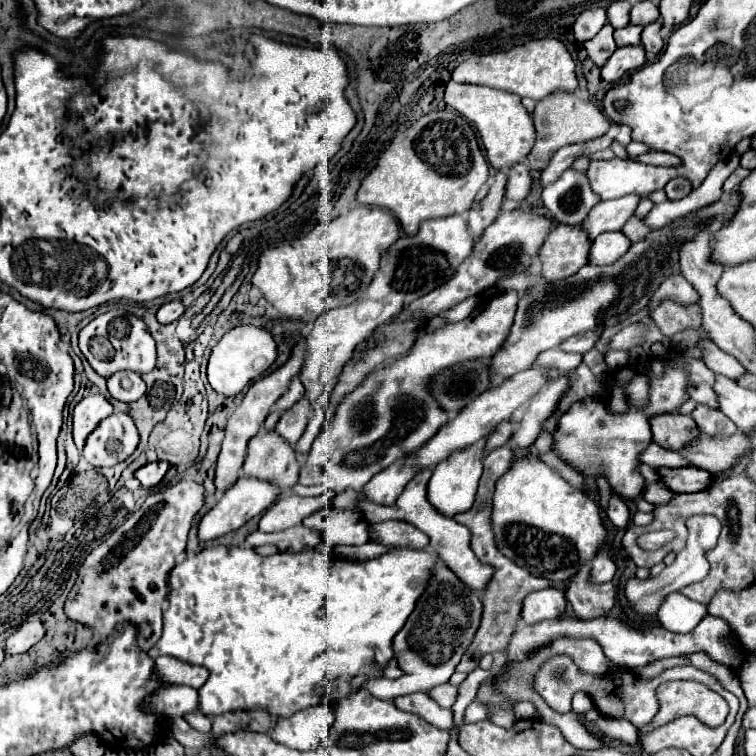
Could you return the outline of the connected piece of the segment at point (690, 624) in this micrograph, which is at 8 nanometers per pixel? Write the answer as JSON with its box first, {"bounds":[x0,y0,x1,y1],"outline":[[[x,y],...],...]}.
{"bounds":[657,591,707,632],"outline":[[[676,591],[670,593],[659,606],[657,618],[669,632],[691,632],[691,628],[695,628],[705,614],[707,610],[703,604],[693,602],[685,594]]]}

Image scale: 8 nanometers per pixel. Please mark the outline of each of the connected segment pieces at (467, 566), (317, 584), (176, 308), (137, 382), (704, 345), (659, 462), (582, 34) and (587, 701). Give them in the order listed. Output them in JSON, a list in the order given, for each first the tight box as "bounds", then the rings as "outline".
[{"bounds":[359,468,495,594],"outline":[[[425,468],[421,470],[419,474],[415,474],[404,488],[404,492],[397,498],[395,504],[391,506],[383,506],[383,504],[375,504],[371,500],[365,500],[361,498],[359,504],[361,504],[361,512],[363,512],[363,518],[373,524],[373,522],[383,522],[383,520],[405,520],[409,524],[413,524],[415,528],[419,528],[421,532],[425,532],[429,538],[431,538],[431,546],[435,548],[435,552],[441,556],[441,560],[451,568],[455,570],[455,574],[471,588],[475,588],[479,594],[485,594],[485,588],[487,584],[491,582],[491,576],[495,574],[495,568],[489,566],[489,564],[483,564],[479,562],[479,558],[473,554],[471,550],[471,532],[465,528],[465,524],[459,524],[455,522],[453,518],[441,514],[439,510],[435,510],[431,506],[431,502],[427,500],[427,482],[431,478],[433,470],[431,468]]]},{"bounds":[149,546,439,720],"outline":[[[243,546],[203,548],[199,554],[185,558],[181,564],[177,564],[171,570],[167,608],[163,610],[163,634],[161,634],[161,640],[155,644],[155,648],[151,648],[149,656],[173,656],[173,658],[181,658],[181,662],[203,666],[209,670],[209,680],[199,690],[199,710],[209,718],[215,718],[227,712],[261,710],[261,712],[267,712],[269,716],[275,716],[277,720],[285,720],[299,710],[319,706],[325,702],[337,702],[339,698],[347,698],[363,690],[373,676],[375,678],[383,676],[387,662],[395,656],[393,636],[403,628],[405,620],[413,612],[417,598],[423,594],[423,588],[427,586],[427,576],[431,574],[431,568],[437,562],[439,562],[437,554],[429,554],[425,550],[411,550],[411,548],[401,548],[399,552],[387,552],[387,556],[379,556],[367,562],[339,558],[333,564],[329,564],[327,554],[317,550],[303,550],[297,554],[277,552],[271,556],[261,556],[253,548],[243,548]]]},{"bounds":[157,302,185,324],"outline":[[[167,302],[167,304],[163,304],[159,310],[157,310],[157,320],[161,322],[161,324],[171,324],[173,320],[177,320],[181,314],[185,312],[185,306],[183,306],[183,302]]]},{"bounds":[107,370,147,404],"outline":[[[123,370],[123,372],[113,374],[107,380],[107,388],[109,388],[109,394],[115,400],[121,400],[121,402],[127,402],[127,404],[139,400],[147,390],[147,386],[143,384],[143,378],[137,372],[131,372],[131,370]]]},{"bounds":[697,338,745,380],"outline":[[[701,338],[697,342],[697,348],[701,350],[703,354],[703,362],[709,366],[709,370],[713,370],[715,374],[721,374],[721,376],[727,376],[731,380],[739,378],[741,374],[745,374],[745,368],[735,360],[735,356],[723,352],[721,348],[717,348],[715,344],[711,344],[711,340],[707,338]]]},{"bounds":[639,442,687,468],"outline":[[[649,442],[649,446],[639,454],[639,460],[643,464],[649,464],[651,468],[679,468],[687,466],[687,460],[681,458],[679,452],[665,450],[655,442]]]},{"bounds":[573,8,607,42],"outline":[[[589,8],[589,10],[583,10],[575,24],[573,24],[573,34],[577,38],[577,42],[587,42],[591,40],[603,26],[607,24],[607,16],[605,16],[605,10],[603,8]]]},{"bounds":[571,694,593,714],"outline":[[[575,694],[575,696],[573,696],[573,706],[571,706],[571,710],[573,710],[575,714],[585,714],[591,706],[593,706],[593,700],[591,700],[587,694]]]}]

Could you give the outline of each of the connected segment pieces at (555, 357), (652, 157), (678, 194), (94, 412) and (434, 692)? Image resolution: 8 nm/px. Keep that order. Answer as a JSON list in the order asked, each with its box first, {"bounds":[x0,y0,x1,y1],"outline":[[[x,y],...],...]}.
[{"bounds":[535,350,583,372],"outline":[[[547,350],[547,352],[541,352],[535,360],[535,364],[541,364],[541,360],[551,360],[551,366],[557,368],[559,372],[569,372],[577,366],[577,362],[583,360],[581,354],[569,354],[569,352],[563,352],[563,350]]]},{"bounds":[629,152,681,166],"outline":[[[645,152],[645,154],[629,158],[629,160],[653,164],[653,166],[679,166],[681,164],[681,160],[677,156],[671,156],[671,154],[665,154],[665,152]]]},{"bounds":[663,178,691,200],"outline":[[[675,178],[663,190],[665,190],[665,194],[667,194],[669,200],[679,200],[679,198],[683,198],[683,196],[687,196],[691,192],[691,184],[689,184],[689,180]]]},{"bounds":[73,394,113,450],"outline":[[[103,394],[87,396],[75,406],[75,410],[73,410],[73,440],[79,450],[83,450],[87,436],[109,414],[113,414],[113,406]]]},{"bounds":[427,682,457,708],"outline":[[[449,682],[447,684],[439,684],[435,688],[431,688],[427,692],[439,706],[443,708],[451,708],[455,704],[455,698],[457,698],[457,686],[451,686]]]}]

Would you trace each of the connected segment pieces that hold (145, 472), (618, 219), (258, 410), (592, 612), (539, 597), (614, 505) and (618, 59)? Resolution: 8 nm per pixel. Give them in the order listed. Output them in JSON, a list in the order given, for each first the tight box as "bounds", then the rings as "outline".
[{"bounds":[135,462,169,488],"outline":[[[151,462],[151,464],[141,466],[135,472],[135,478],[141,482],[143,488],[151,488],[151,486],[157,486],[161,482],[161,478],[165,476],[167,470],[169,470],[167,462]]]},{"bounds":[583,196,639,242],"outline":[[[623,196],[617,200],[599,202],[591,208],[589,216],[583,220],[583,230],[593,242],[603,232],[617,232],[625,224],[625,220],[633,214],[639,204],[639,196]]]},{"bounds":[215,342,305,490],"outline":[[[297,342],[291,350],[291,356],[289,360],[273,370],[271,374],[265,374],[263,378],[259,378],[251,388],[249,392],[245,394],[241,406],[233,412],[233,416],[227,420],[227,428],[225,428],[225,438],[223,438],[223,444],[221,444],[221,454],[219,454],[219,462],[217,462],[217,472],[215,472],[215,486],[217,490],[225,490],[229,488],[235,480],[237,480],[237,470],[239,466],[243,464],[243,458],[245,458],[245,448],[247,448],[247,442],[257,434],[257,430],[261,428],[261,424],[265,422],[267,414],[271,412],[273,404],[287,392],[289,384],[291,384],[291,378],[297,376],[301,372],[305,364],[305,348],[301,342]]]},{"bounds":[567,564,617,618],"outline":[[[583,564],[571,578],[567,588],[567,600],[573,606],[577,618],[597,618],[607,614],[615,604],[617,588],[613,582],[597,584],[591,580],[591,566]]]},{"bounds":[521,588,567,624],"outline":[[[545,588],[537,590],[525,596],[523,608],[521,608],[521,618],[527,624],[535,624],[539,620],[551,620],[563,616],[567,610],[567,600],[565,594],[559,588]]]},{"bounds":[607,494,629,528],"outline":[[[612,494],[608,504],[607,516],[611,523],[617,528],[625,528],[625,526],[629,524],[629,508],[621,497]]]},{"bounds":[601,46,645,82],"outline":[[[643,46],[635,48],[617,48],[613,56],[607,60],[607,64],[601,68],[601,76],[605,82],[619,82],[625,72],[639,70],[645,64],[645,50]]]}]

